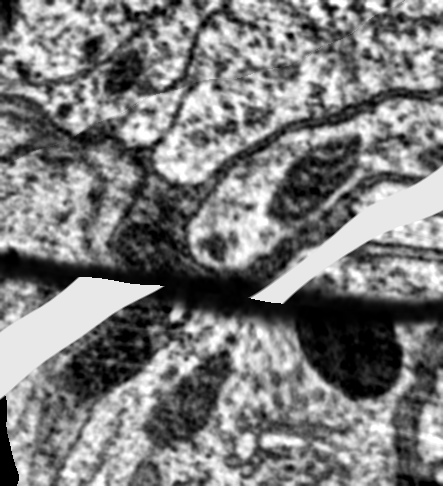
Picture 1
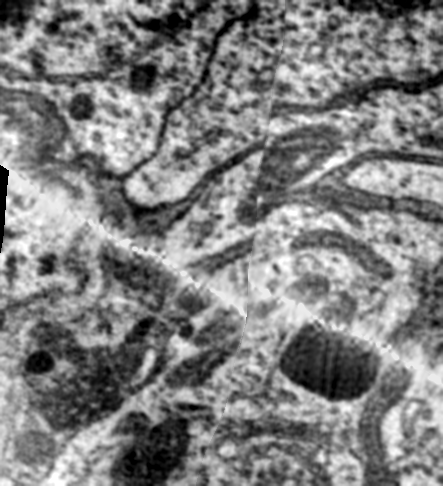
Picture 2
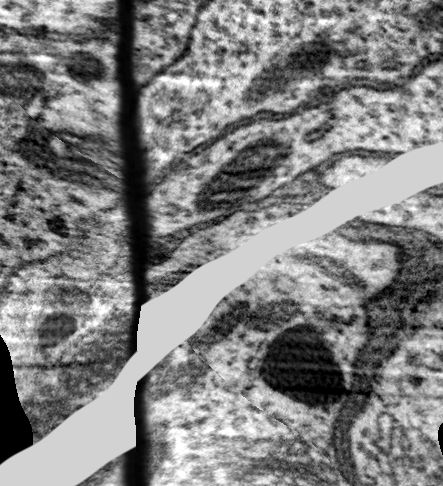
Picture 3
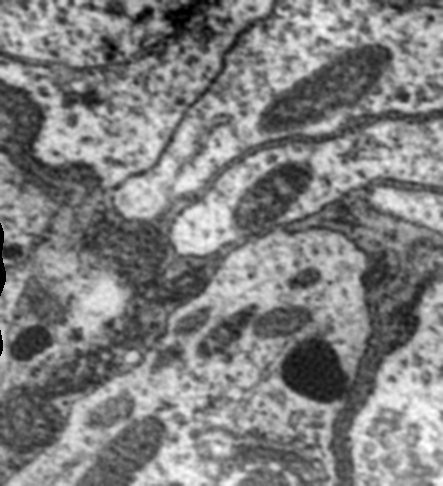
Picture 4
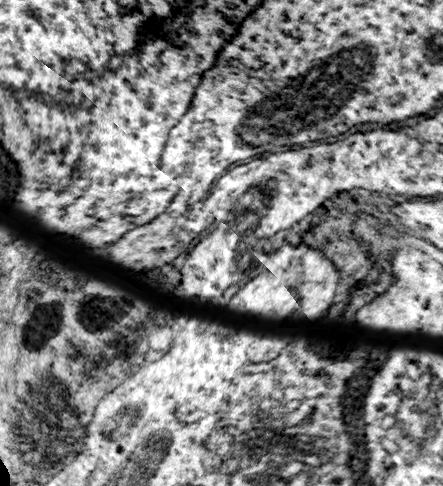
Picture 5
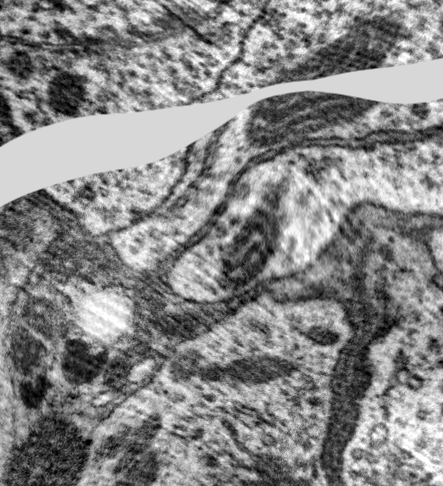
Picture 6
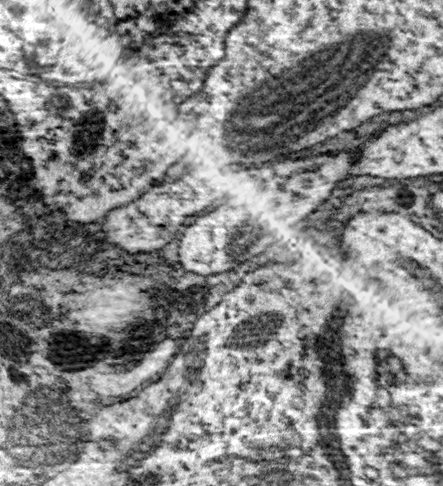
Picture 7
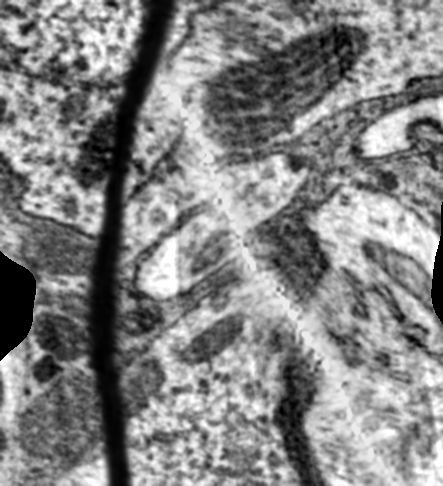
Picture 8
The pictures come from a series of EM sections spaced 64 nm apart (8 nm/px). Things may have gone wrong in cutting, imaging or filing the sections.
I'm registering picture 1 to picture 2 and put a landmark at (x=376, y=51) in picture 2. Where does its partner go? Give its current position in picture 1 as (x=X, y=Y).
(x=389, y=58)

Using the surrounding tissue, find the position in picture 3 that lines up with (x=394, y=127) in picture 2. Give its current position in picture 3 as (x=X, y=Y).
(x=367, y=122)

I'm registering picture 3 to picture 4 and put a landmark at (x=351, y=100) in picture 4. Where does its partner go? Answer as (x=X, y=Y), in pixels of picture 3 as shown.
(x=314, y=77)

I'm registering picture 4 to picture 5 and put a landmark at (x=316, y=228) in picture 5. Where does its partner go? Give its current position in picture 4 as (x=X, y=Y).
(x=334, y=222)

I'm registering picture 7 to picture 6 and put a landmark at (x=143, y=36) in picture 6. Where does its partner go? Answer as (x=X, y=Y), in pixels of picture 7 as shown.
(x=134, y=47)

